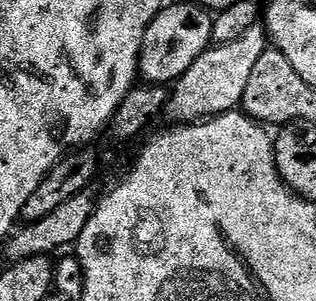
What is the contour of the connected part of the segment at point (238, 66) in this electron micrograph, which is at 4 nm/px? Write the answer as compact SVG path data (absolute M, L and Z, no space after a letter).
M257 24L250 28L250 32L245 32L242 37L230 44L213 45L204 50L202 56L198 56L198 60L194 60L194 64L190 64L190 68L186 68L184 75L177 78L171 87L166 107L167 117L172 117L171 121L176 124L191 124L216 118L220 114L229 114L231 110L237 109L244 101L246 84L250 84L250 76L254 76L254 68L258 65L258 59L262 57L262 52L268 49L270 49L268 32L263 25Z

